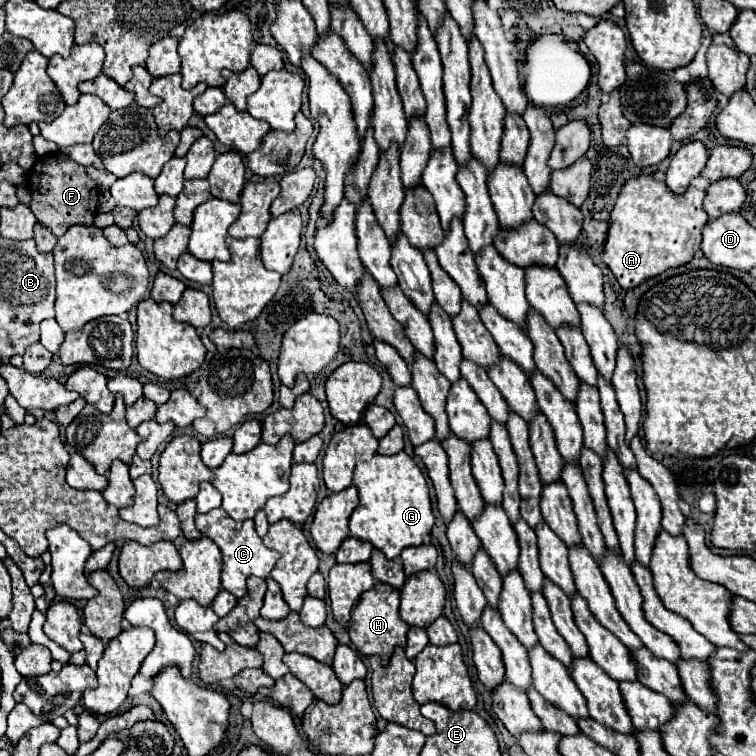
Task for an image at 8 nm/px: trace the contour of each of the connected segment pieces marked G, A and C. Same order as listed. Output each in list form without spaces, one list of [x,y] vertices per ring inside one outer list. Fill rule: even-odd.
[[[404,451],[384,457],[374,455],[370,461],[358,461],[354,469],[354,485],[360,493],[360,505],[350,517],[350,533],[356,539],[370,541],[386,557],[396,559],[402,549],[422,545],[424,535],[434,525],[432,501],[420,467]]]
[[[640,175],[634,181],[626,183],[626,189],[622,189],[622,193],[618,195],[618,201],[612,209],[610,229],[608,229],[606,245],[602,251],[604,263],[610,267],[610,271],[614,273],[614,277],[622,289],[634,289],[634,287],[642,285],[644,281],[658,277],[660,273],[664,273],[668,269],[690,265],[694,253],[700,249],[702,229],[708,223],[708,215],[702,209],[704,195],[706,193],[696,187],[690,187],[686,191],[686,195],[674,195],[662,181],[656,181],[652,175]]]
[[[218,507],[206,515],[198,513],[196,515],[196,527],[200,529],[202,535],[210,537],[220,547],[220,551],[222,551],[222,587],[238,599],[246,595],[246,579],[250,575],[266,579],[278,561],[278,553],[274,553],[272,549],[268,549],[262,543],[260,535],[254,529],[254,523],[250,519],[236,523],[232,517],[228,517],[224,513],[222,507]]]

